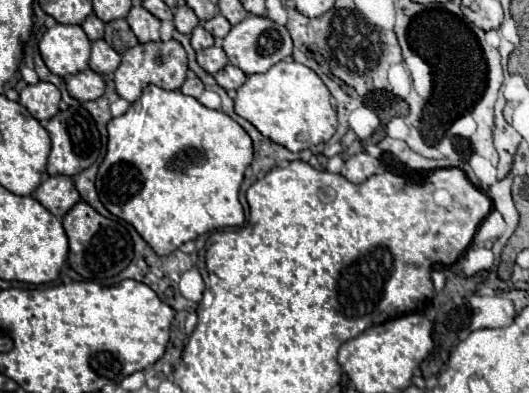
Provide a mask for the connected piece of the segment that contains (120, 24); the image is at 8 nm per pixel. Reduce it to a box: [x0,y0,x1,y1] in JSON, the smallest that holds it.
[105,20,139,54]

